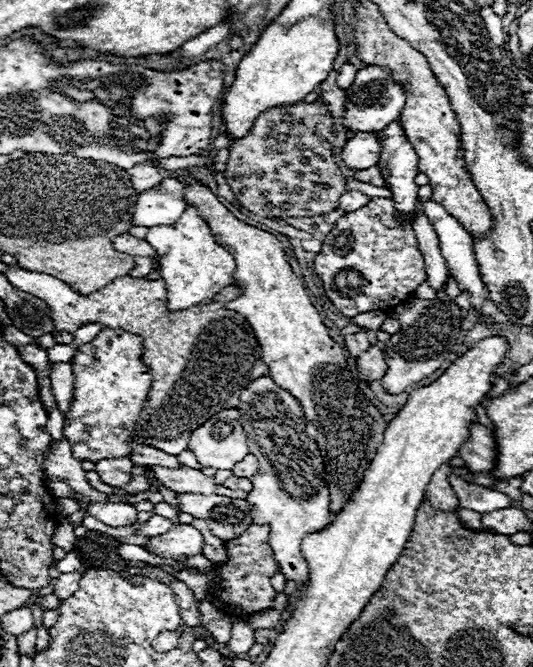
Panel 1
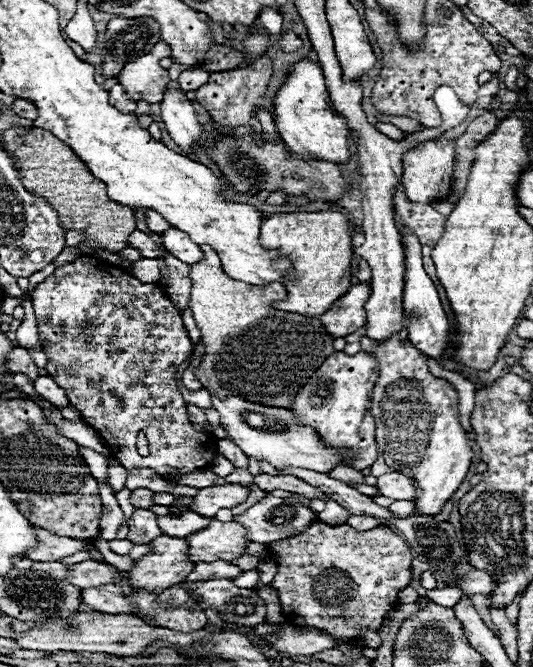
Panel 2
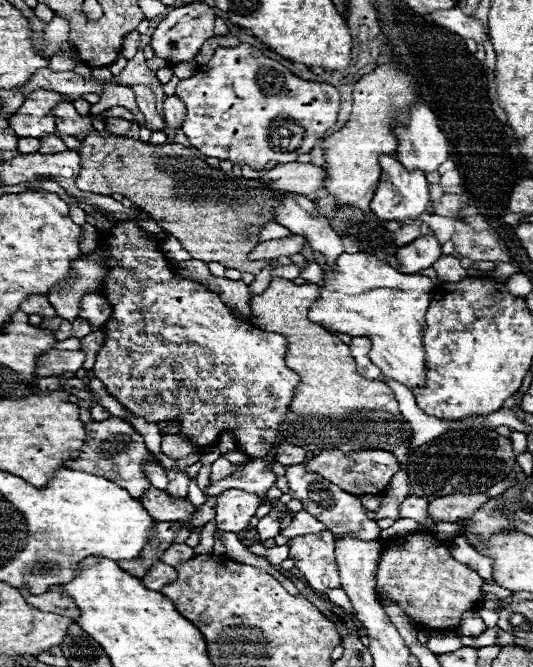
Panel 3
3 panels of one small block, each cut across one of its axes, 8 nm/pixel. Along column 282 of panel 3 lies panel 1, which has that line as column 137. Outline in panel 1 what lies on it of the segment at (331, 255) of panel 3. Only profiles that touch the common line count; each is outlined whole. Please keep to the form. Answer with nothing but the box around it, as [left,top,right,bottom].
[132,178,184,228]

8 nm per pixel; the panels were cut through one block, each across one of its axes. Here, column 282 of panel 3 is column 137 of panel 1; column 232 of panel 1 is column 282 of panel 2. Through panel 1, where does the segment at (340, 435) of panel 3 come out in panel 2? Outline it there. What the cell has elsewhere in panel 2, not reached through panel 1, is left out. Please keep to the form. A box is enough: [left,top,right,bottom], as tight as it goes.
[190,246,334,408]

